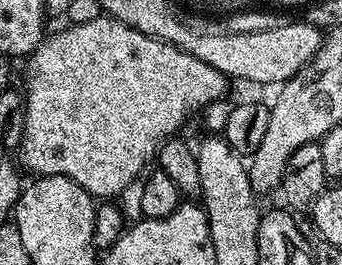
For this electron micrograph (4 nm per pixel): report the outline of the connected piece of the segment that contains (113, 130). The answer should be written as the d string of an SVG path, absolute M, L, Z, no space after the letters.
M102 16L98 20L90 20L90 24L69 25L67 29L60 30L57 34L49 33L39 48L33 54L27 55L28 75L24 78L24 86L22 85L24 125L18 147L18 158L23 169L25 171L27 171L26 169L33 170L31 172L33 175L57 174L58 176L66 176L77 182L87 194L92 195L93 199L112 200L121 195L128 184L139 179L149 169L148 161L151 163L155 159L160 143L173 137L179 131L176 129L187 120L188 114L194 113L195 110L196 113L203 111L204 107L209 106L210 103L221 101L225 97L224 89L230 85L230 82L218 68L212 68L210 64L198 60L185 50L171 46L169 42L163 42L160 38L146 36L114 18Z

